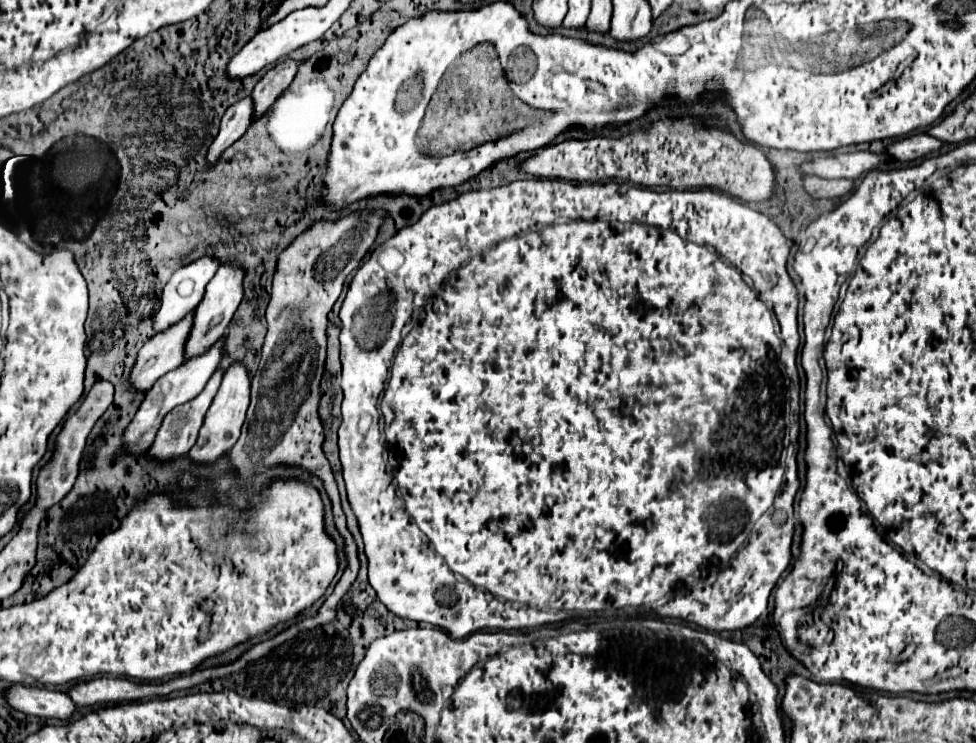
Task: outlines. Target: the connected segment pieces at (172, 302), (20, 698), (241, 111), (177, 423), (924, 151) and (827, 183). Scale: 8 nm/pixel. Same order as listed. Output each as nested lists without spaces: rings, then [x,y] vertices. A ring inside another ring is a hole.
[[[204,255],[194,263],[188,263],[178,269],[164,285],[162,305],[154,317],[154,329],[164,331],[166,327],[182,319],[182,315],[198,307],[204,297],[204,287],[214,277],[218,267],[220,263],[214,255]]]
[[[10,687],[6,701],[22,713],[42,719],[68,721],[76,711],[76,703],[66,693],[46,687]]]
[[[244,97],[244,99],[240,99],[238,103],[234,103],[226,109],[222,123],[220,123],[220,133],[218,133],[218,137],[214,139],[214,143],[210,145],[210,151],[208,151],[210,163],[216,163],[220,153],[244,135],[246,127],[252,123],[252,117],[254,117],[252,97]]]
[[[216,369],[198,397],[174,407],[166,415],[166,419],[162,421],[162,425],[156,433],[154,445],[150,447],[150,451],[154,451],[154,455],[158,455],[158,459],[174,459],[174,457],[186,455],[194,447],[194,443],[198,439],[198,431],[204,421],[204,415],[220,387],[222,375],[224,375],[224,371]]]
[[[918,133],[912,135],[904,141],[898,141],[888,147],[888,155],[892,155],[898,161],[914,161],[920,157],[926,157],[930,153],[936,153],[944,147],[944,141],[928,135],[928,133]]]
[[[808,175],[804,179],[804,189],[816,199],[842,197],[842,195],[850,193],[852,187],[854,187],[852,179],[822,179],[818,175]]]

